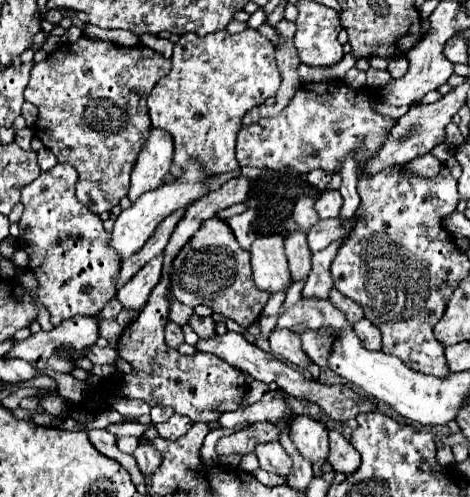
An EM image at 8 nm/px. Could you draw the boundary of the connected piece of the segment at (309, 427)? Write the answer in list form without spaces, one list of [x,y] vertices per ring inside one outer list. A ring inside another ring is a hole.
[[[300,414],[290,424],[290,438],[308,462],[328,458],[328,428],[322,422]]]

